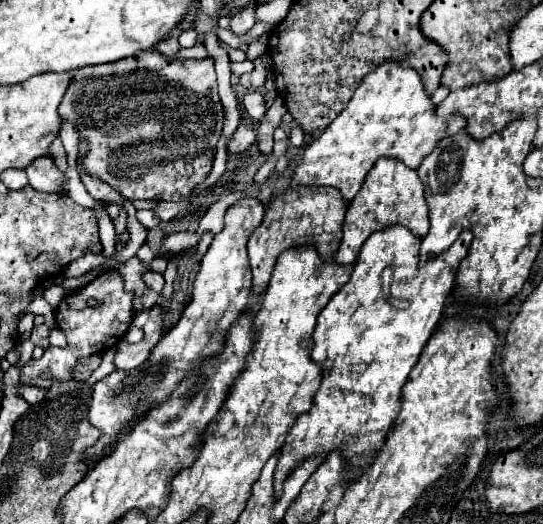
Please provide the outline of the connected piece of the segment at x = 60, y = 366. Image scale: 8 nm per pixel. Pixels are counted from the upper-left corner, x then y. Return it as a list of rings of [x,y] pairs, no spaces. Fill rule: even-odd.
[[[115,271],[99,275],[91,285],[83,287],[81,291],[75,291],[71,295],[65,295],[63,301],[57,307],[55,319],[61,331],[67,337],[65,347],[49,347],[45,349],[45,355],[41,359],[31,359],[27,361],[23,369],[23,385],[31,385],[33,379],[39,379],[45,371],[51,373],[51,381],[69,381],[73,379],[73,369],[75,363],[83,357],[89,357],[93,353],[105,351],[105,347],[113,347],[129,329],[131,319],[133,319],[133,305],[131,305],[131,293],[107,293],[111,291],[111,283],[115,283]],[[101,285],[101,287],[99,287]],[[87,299],[99,299],[101,307],[91,309],[87,305]]]

